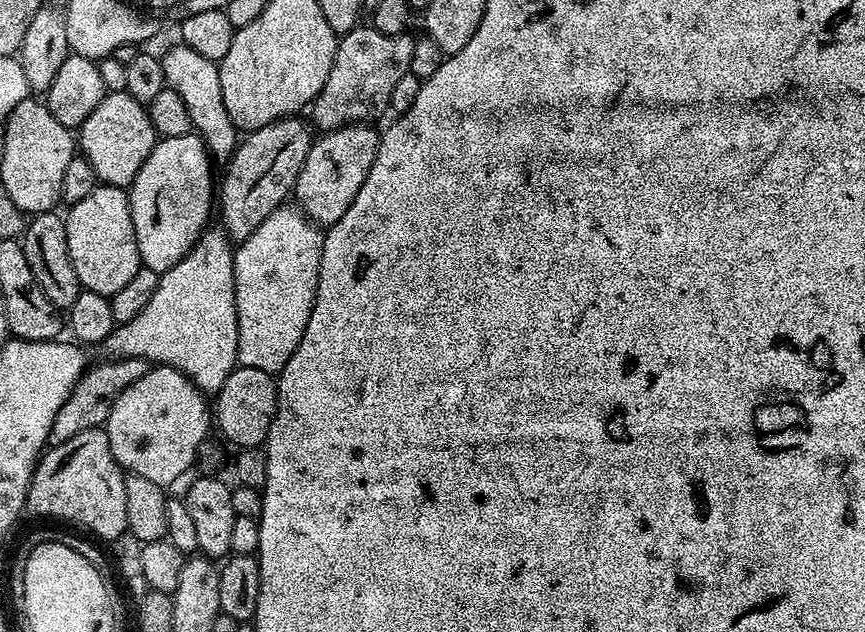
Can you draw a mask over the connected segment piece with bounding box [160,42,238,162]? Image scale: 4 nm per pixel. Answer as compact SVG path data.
M176 42L176 45L160 56L162 62L162 70L164 71L164 83L167 87L174 90L174 94L178 94L178 98L182 98L182 102L186 102L186 110L190 114L190 122L194 129L195 135L199 136L207 146L209 153L217 161L227 161L238 143L238 129L234 126L234 122L230 118L230 114L226 114L226 106L222 102L222 78L220 77L219 63L210 58L202 58L202 54L198 54L195 50L190 50L190 46L186 46L183 42Z

